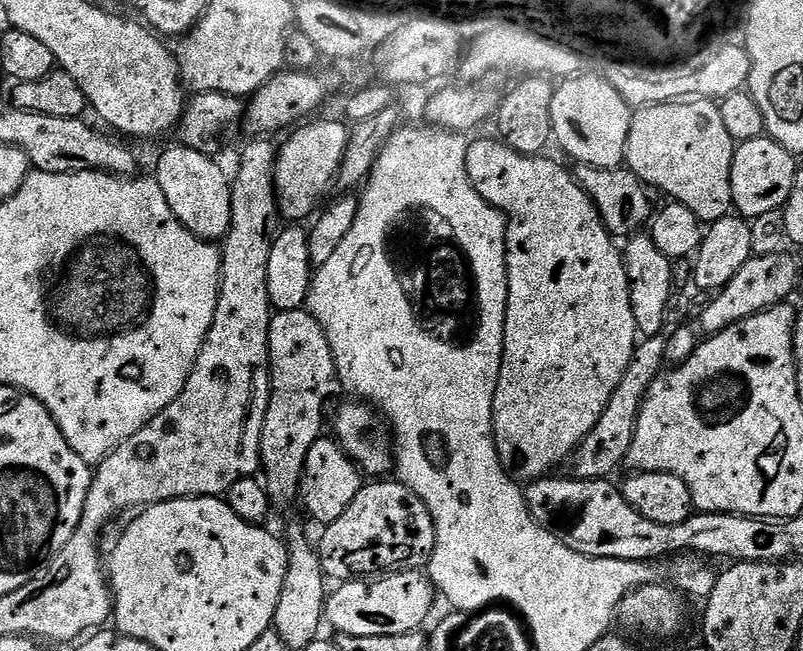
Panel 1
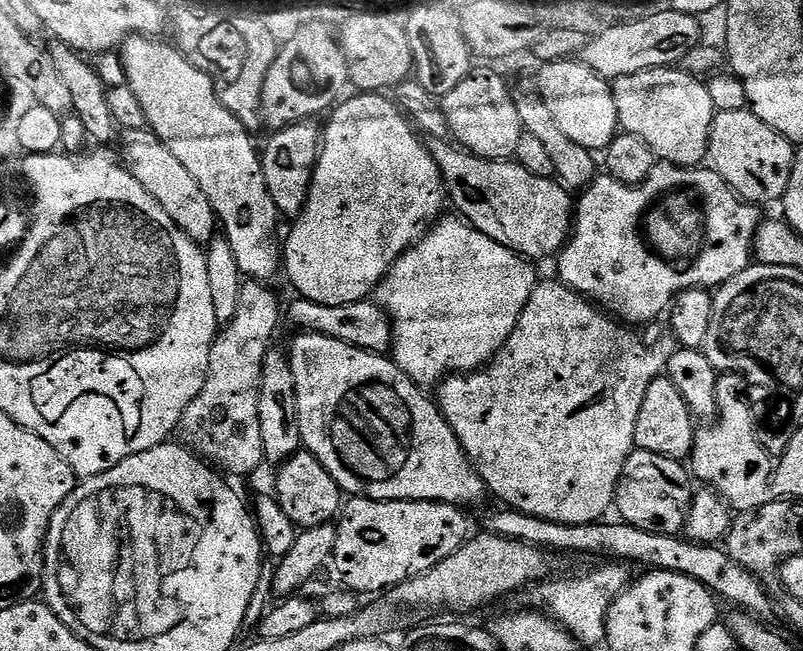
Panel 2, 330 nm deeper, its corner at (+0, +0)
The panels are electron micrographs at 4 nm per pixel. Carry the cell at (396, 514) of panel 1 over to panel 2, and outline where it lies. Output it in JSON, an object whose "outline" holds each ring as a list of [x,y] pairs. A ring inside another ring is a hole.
{"outline":[[[367,496],[349,499],[338,517],[336,545],[332,551],[336,572],[344,579],[343,587],[352,594],[380,594],[438,566],[438,562],[450,558],[469,539],[468,520],[460,512],[463,511],[457,505],[439,504],[437,500],[370,500]]]}

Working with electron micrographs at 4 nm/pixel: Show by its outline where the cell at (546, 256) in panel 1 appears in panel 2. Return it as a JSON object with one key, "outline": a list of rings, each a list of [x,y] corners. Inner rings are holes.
{"outline":[[[555,279],[537,283],[530,294],[530,302],[526,302],[526,310],[522,310],[522,318],[518,318],[518,326],[510,334],[510,338],[498,350],[498,354],[488,361],[483,368],[465,375],[456,388],[455,379],[448,378],[439,385],[438,407],[446,418],[446,422],[454,430],[458,442],[464,447],[465,454],[472,461],[476,473],[482,478],[485,489],[501,500],[501,505],[526,515],[537,516],[554,523],[595,524],[603,521],[604,516],[613,507],[616,499],[616,487],[622,478],[622,470],[636,448],[634,442],[634,426],[638,426],[638,410],[642,410],[642,398],[646,398],[646,390],[650,390],[650,382],[654,382],[666,368],[666,360],[662,355],[655,356],[638,337],[635,331],[629,330],[623,323],[617,322],[611,315],[605,314],[592,301],[579,296],[565,284]]]}

